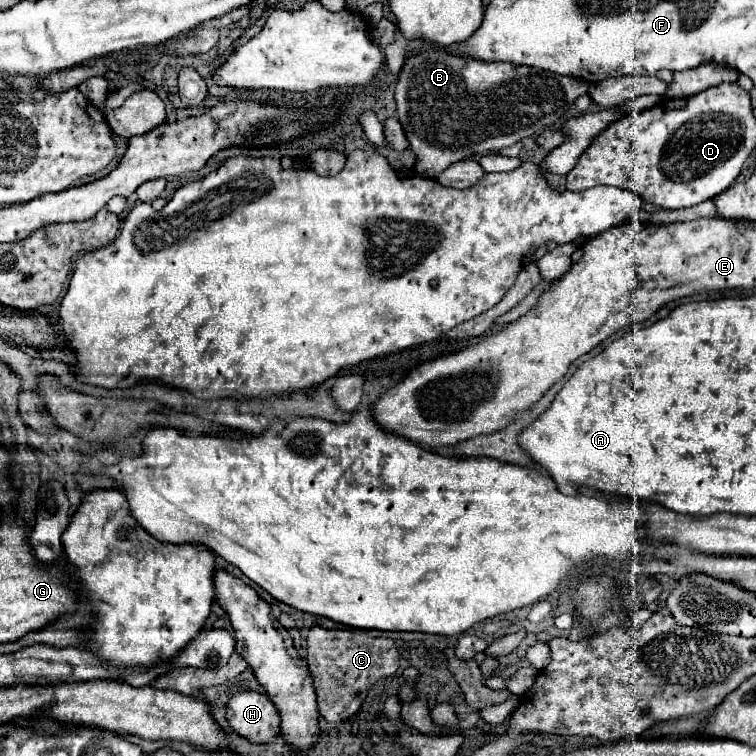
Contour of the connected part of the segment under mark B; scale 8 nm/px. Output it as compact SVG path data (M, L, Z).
M427 51L405 61L397 81L395 101L399 123L403 125L409 145L417 155L417 173L421 177L437 177L455 161L469 159L475 153L511 147L529 135L537 135L543 129L561 123L571 113L573 101L579 95L585 95L587 89L589 85L575 77L563 77L543 69L519 67L503 61L481 63L477 59L445 55L443 51Z

